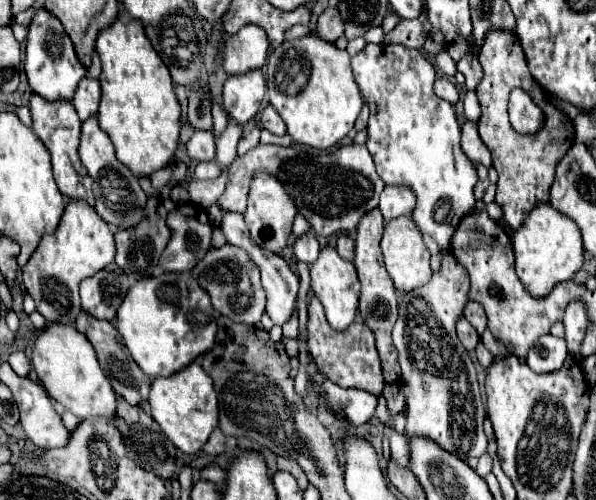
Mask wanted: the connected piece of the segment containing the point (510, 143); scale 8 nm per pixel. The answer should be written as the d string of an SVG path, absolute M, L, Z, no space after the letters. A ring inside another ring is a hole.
M491 31L483 43L483 49L479 51L479 63L483 65L483 79L477 87L477 97L481 103L481 117L477 121L477 127L483 143L491 151L493 167L499 173L495 203L501 205L505 223L511 229L519 229L533 207L537 207L539 203L549 203L549 189L555 179L555 167L575 143L575 129L571 119L555 109L547 101L545 91L533 81L515 33ZM515 87L521 87L543 109L545 125L533 135L521 135L509 123L507 101L511 89Z

